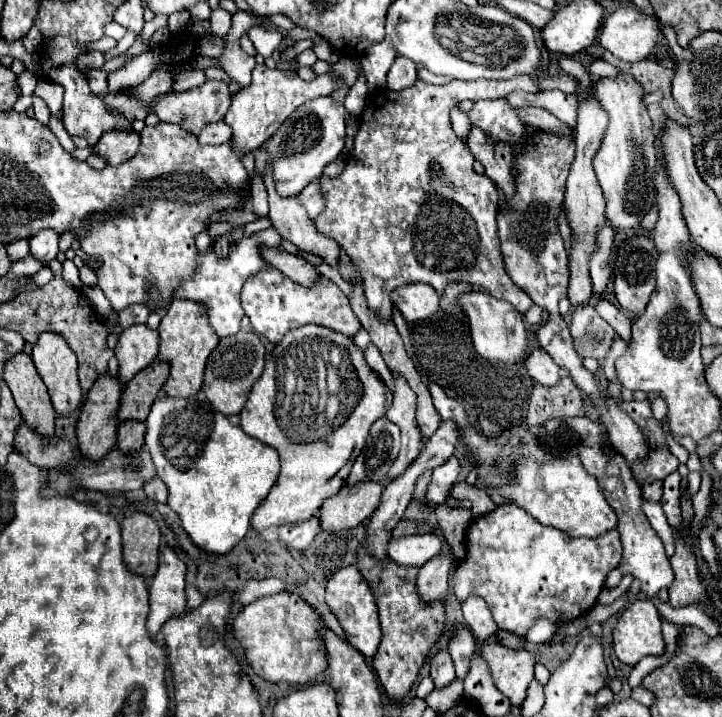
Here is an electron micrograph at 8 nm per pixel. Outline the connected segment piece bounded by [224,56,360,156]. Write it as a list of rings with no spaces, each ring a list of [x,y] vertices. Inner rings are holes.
[[[342,56],[336,64],[330,66],[330,70],[312,82],[302,80],[298,74],[280,74],[280,70],[270,70],[266,64],[258,64],[252,72],[252,84],[248,88],[242,88],[238,94],[232,96],[230,110],[224,118],[224,122],[232,128],[232,148],[238,156],[244,156],[248,152],[254,152],[260,148],[298,106],[302,106],[306,100],[314,100],[318,96],[330,96],[336,90],[336,84],[342,82],[346,86],[352,86],[360,76],[358,60]]]

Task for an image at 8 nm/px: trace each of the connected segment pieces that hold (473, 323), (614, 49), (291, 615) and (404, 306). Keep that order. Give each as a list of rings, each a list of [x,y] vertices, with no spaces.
[[[472,290],[472,292],[462,294],[456,300],[456,304],[462,308],[462,312],[468,318],[472,342],[480,356],[484,356],[486,360],[502,362],[502,364],[518,364],[526,356],[528,340],[526,340],[524,320],[522,320],[522,314],[510,302],[498,300],[490,296],[488,292]]]
[[[624,6],[604,18],[598,44],[624,62],[638,62],[652,54],[660,36],[656,18],[646,16],[636,6]]]
[[[280,592],[246,604],[234,618],[232,632],[244,648],[250,668],[260,678],[268,682],[306,684],[328,668],[324,658],[324,642],[320,642],[318,636],[318,628],[322,626],[322,618],[298,594]]]
[[[414,282],[390,292],[392,304],[408,322],[430,318],[438,310],[438,294],[430,284]]]

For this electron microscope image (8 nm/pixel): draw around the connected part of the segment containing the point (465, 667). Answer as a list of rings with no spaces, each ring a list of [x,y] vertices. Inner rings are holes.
[[[458,628],[454,638],[450,640],[448,652],[452,656],[454,668],[456,668],[456,678],[464,680],[468,670],[470,670],[470,658],[476,650],[476,640],[468,628]]]

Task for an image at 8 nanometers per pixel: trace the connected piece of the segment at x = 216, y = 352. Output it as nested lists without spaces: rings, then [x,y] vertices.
[[[238,332],[236,336],[220,338],[218,346],[212,350],[206,362],[202,390],[214,410],[218,410],[220,414],[232,416],[242,410],[248,398],[248,392],[252,384],[260,378],[262,370],[264,370],[264,346],[260,338],[254,332]]]

